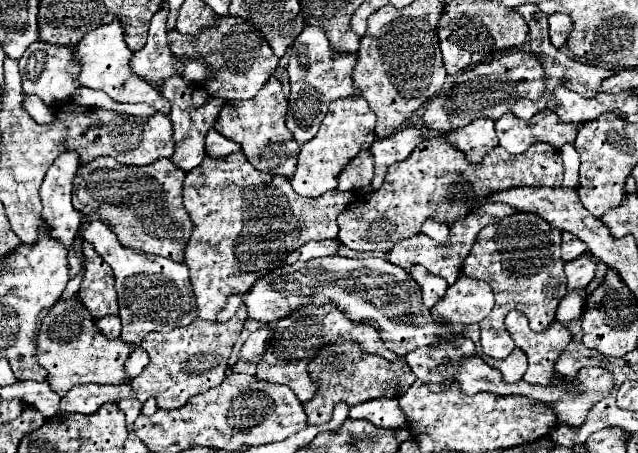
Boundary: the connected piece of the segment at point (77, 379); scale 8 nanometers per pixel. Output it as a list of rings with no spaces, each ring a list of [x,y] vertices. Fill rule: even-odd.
[[[77,295],[59,299],[43,319],[37,335],[37,363],[49,373],[47,383],[57,395],[65,395],[73,385],[79,383],[111,383],[119,385],[125,381],[123,363],[129,357],[129,344],[121,339],[107,339],[95,325],[85,305]]]

